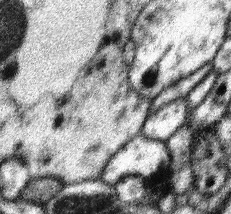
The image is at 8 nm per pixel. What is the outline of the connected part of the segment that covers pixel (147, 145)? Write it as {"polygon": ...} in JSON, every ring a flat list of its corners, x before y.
{"polygon":[[141,135,132,138,124,149,111,159,100,179,114,187,119,180,127,176,141,176,153,180,153,177,168,166,170,161,166,141]]}

